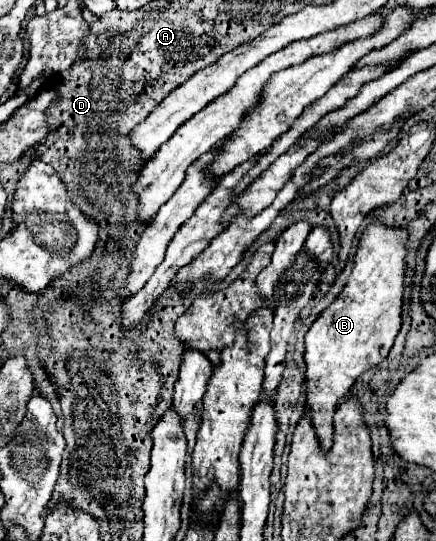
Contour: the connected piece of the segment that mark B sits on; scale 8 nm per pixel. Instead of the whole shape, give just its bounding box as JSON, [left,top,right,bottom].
[305,222,407,452]

